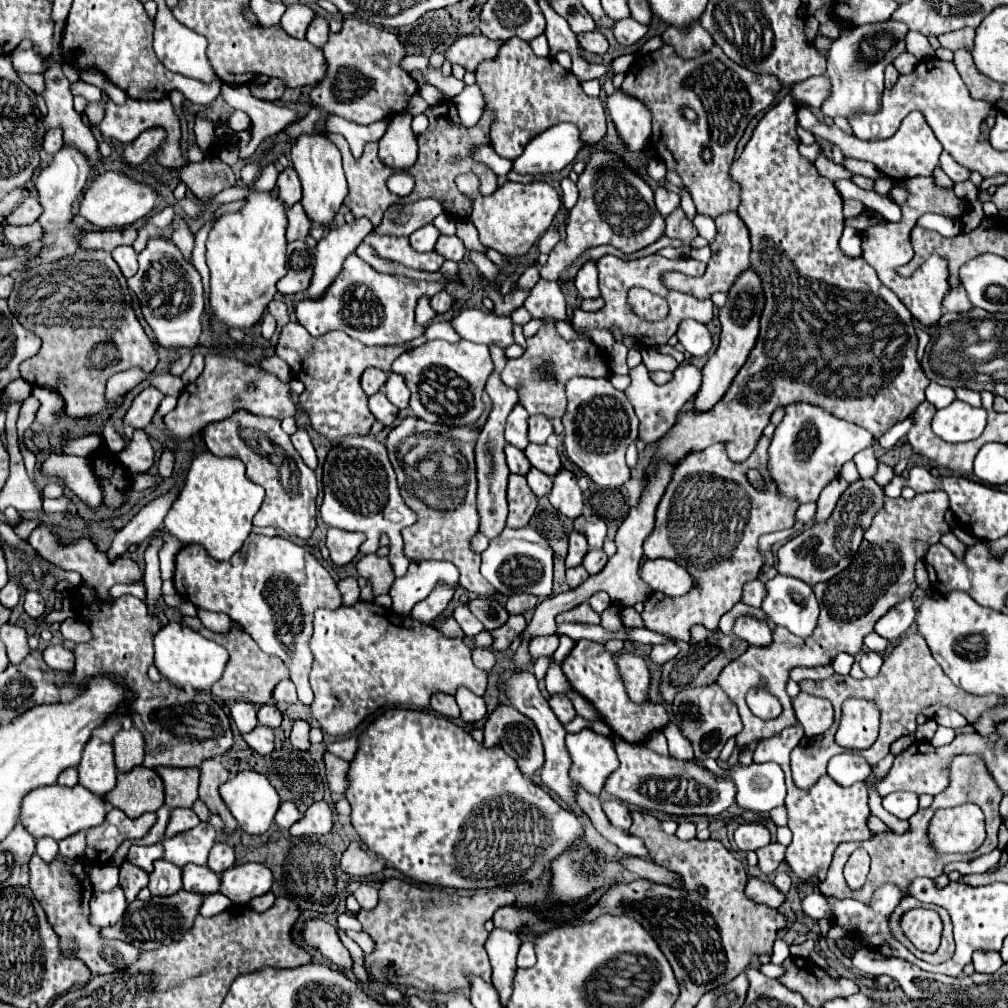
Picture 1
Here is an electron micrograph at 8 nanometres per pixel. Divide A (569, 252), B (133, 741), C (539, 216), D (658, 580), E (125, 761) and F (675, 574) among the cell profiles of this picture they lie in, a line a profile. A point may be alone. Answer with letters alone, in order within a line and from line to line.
A
B E
C
D F

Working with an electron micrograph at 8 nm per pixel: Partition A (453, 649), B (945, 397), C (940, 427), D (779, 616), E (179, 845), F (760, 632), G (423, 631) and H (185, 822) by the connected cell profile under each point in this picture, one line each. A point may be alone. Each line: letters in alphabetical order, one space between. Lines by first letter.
A G
B
C
D
E
F
H

